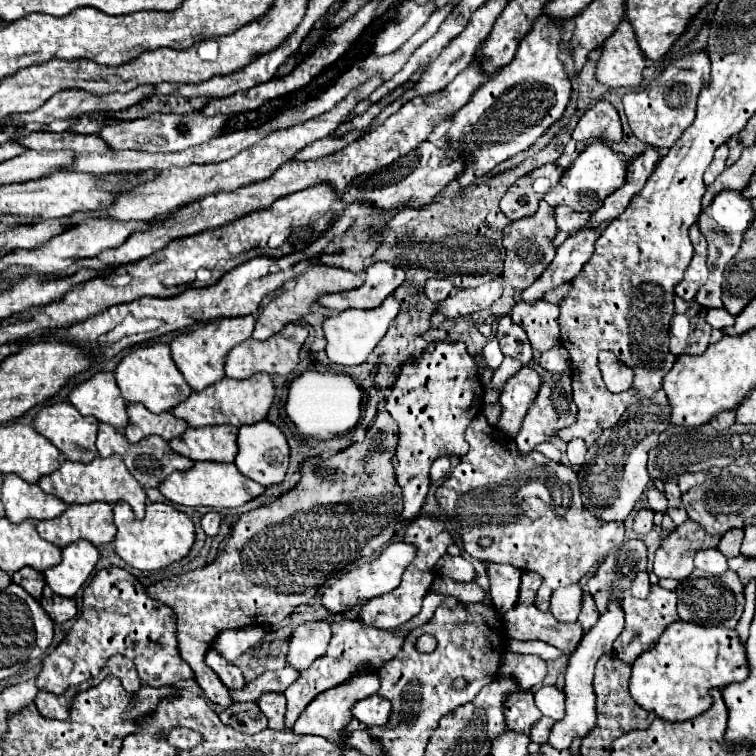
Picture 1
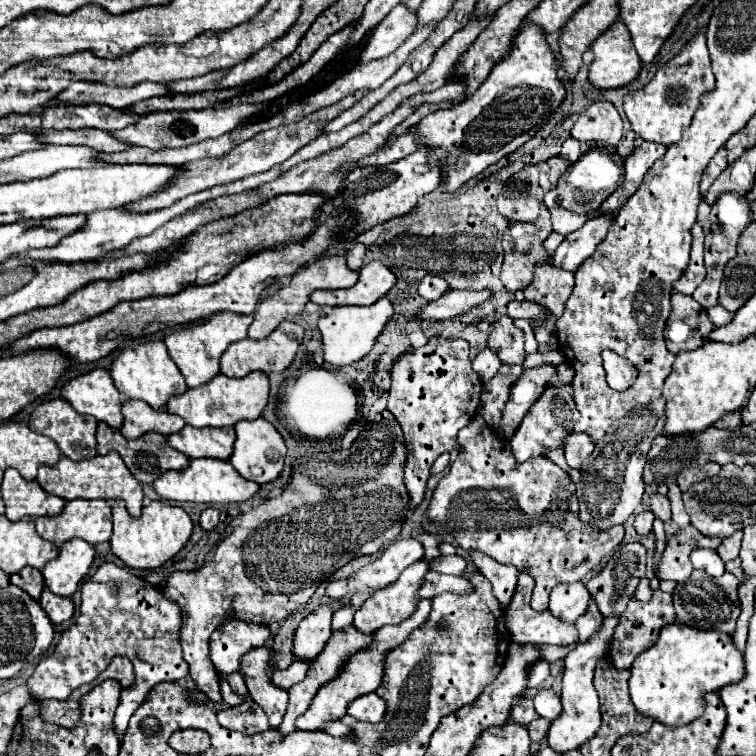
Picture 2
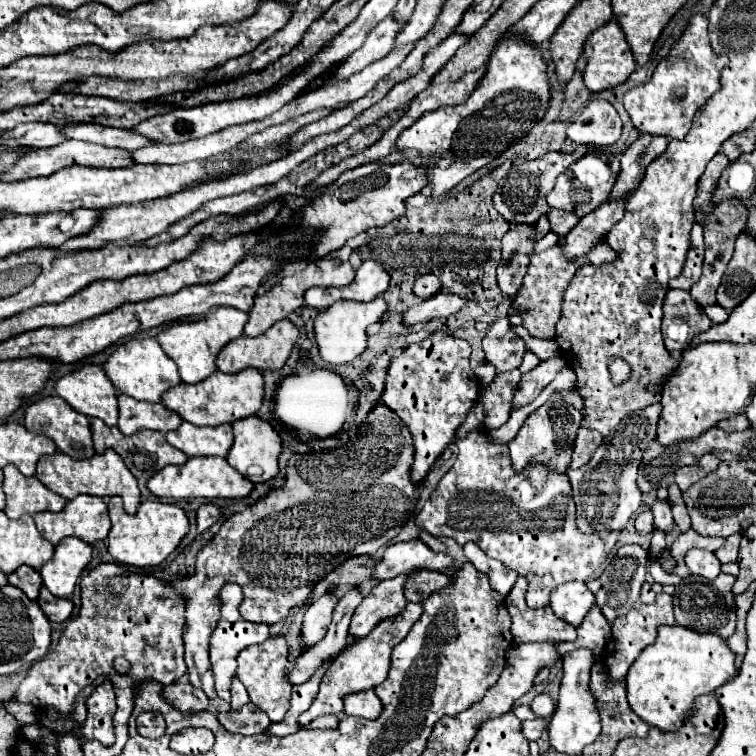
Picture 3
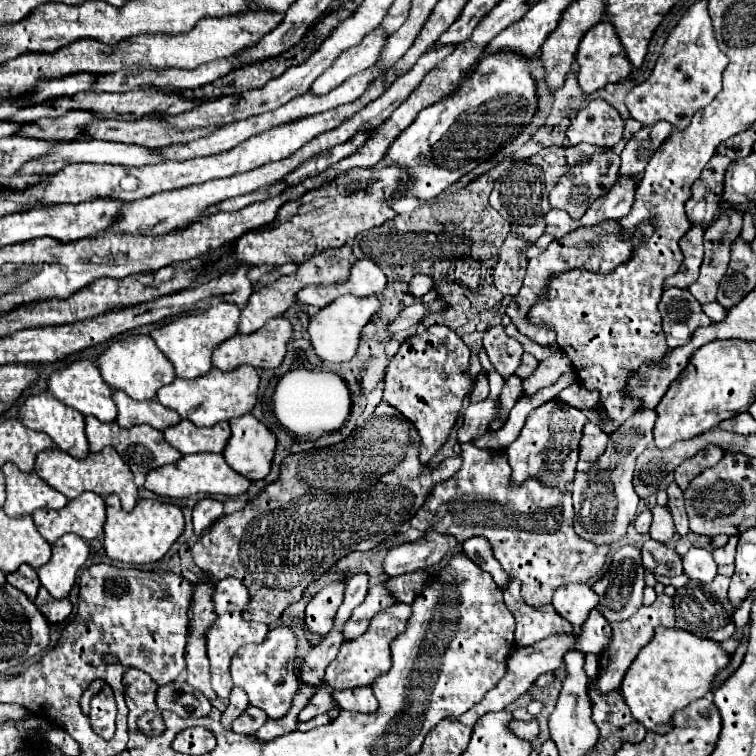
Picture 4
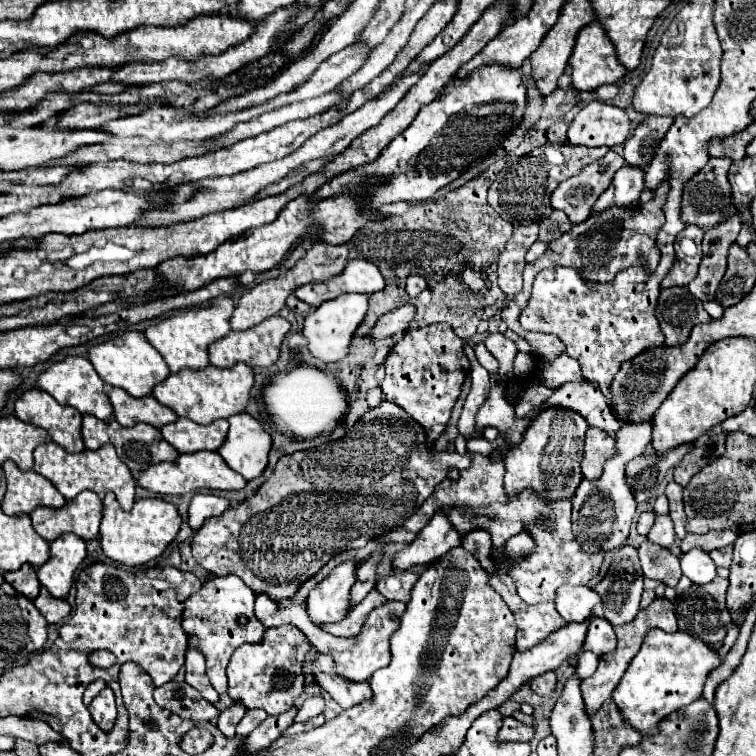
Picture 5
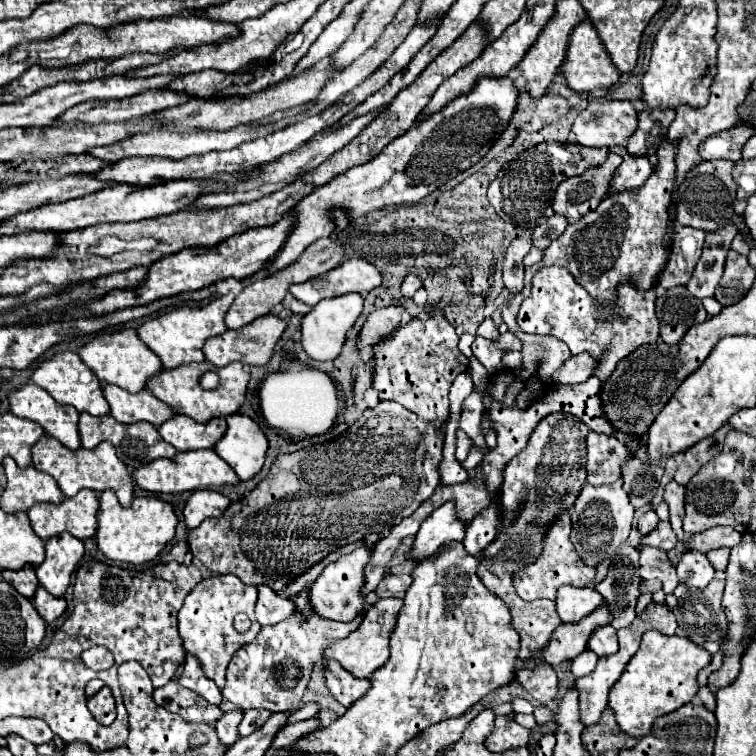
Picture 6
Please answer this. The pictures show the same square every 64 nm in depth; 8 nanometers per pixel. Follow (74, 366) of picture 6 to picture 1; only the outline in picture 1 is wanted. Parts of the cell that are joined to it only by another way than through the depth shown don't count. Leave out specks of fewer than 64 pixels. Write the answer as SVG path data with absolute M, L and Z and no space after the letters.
M98 372L94 378L78 384L70 392L70 404L84 416L96 416L114 428L126 428L126 402L116 386L112 372Z

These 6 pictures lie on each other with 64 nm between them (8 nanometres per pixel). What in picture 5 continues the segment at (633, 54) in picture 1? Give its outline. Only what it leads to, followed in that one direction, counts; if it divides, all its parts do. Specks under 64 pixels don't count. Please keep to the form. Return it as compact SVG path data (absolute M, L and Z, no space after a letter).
M598 20L580 30L574 54L570 56L570 68L572 68L572 84L578 92L592 92L602 84L614 84L626 74L624 64L618 62L616 48L610 44L610 38L606 36L606 30L602 28L602 24L598 24Z

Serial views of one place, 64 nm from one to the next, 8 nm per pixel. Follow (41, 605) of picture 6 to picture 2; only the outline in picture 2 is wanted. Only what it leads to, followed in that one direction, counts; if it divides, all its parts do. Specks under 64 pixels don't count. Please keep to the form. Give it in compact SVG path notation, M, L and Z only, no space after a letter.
M44 588L42 596L40 596L40 604L48 612L48 616L50 616L50 620L54 624L66 622L74 614L74 602L72 602L72 598L60 598L60 596L52 594L48 588Z

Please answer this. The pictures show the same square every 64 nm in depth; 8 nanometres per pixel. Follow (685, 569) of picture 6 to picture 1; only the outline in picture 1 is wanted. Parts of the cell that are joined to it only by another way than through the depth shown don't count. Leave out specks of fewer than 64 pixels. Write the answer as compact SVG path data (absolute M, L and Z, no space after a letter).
M718 548L700 550L696 554L694 562L696 562L696 568L700 568L700 570L712 574L712 576L722 576L728 570L728 560Z

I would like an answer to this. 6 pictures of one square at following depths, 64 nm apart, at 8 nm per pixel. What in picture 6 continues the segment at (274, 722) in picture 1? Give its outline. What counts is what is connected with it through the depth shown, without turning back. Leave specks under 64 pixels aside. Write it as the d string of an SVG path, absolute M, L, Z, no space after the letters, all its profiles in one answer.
M304 590L298 598L294 598L296 614L286 618L280 624L264 626L260 636L248 644L244 644L230 660L226 672L226 686L222 696L228 698L236 708L266 708L270 712L294 712L300 708L302 696L306 692L306 684L312 674L312 666L322 660L322 650L326 644L346 638L354 632L362 622L366 608L378 602L378 594L372 592L366 596L364 610L349 623L332 622L316 616L312 604L308 604L308 590Z

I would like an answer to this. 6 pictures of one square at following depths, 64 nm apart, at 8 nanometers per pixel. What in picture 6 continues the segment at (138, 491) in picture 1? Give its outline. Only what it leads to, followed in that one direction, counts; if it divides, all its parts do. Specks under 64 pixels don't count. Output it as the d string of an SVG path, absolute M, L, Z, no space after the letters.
M42 436L34 448L32 448L32 460L34 460L34 468L52 476L58 484L58 488L64 492L64 496L76 496L82 488L94 490L94 492L104 492L104 490L114 490L120 504L124 508L128 508L132 504L134 498L134 480L130 476L130 472L126 470L124 462L116 456L116 450L112 448L112 444L104 442L98 444L94 450L86 450L80 448L76 452L64 448L56 438L50 436Z

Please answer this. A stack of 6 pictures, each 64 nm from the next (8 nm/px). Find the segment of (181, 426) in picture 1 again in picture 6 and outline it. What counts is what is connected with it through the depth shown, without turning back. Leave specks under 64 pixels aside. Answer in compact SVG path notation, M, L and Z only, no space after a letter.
M104 386L104 398L110 404L110 414L122 424L134 424L146 420L156 428L174 416L172 408L162 400L154 398L152 392L144 390L138 394L130 394L118 386Z

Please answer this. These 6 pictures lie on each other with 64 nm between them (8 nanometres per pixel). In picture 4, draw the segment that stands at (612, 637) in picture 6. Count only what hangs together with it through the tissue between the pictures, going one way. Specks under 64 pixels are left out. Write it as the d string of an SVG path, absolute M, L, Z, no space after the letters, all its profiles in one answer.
M594 608L588 614L586 622L580 626L574 648L580 652L586 652L586 654L588 652L600 654L608 646L608 640L612 640L610 636L612 636L612 630L610 630L608 620L604 620L602 612L598 608Z

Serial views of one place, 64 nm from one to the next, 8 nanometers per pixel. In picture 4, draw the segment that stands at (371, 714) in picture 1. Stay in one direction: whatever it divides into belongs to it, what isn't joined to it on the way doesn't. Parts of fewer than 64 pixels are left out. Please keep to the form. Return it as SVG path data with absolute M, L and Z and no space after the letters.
M370 686L368 688L354 688L354 690L338 692L336 700L338 700L342 710L350 710L350 712L370 714L370 712L378 710L378 700L376 700Z

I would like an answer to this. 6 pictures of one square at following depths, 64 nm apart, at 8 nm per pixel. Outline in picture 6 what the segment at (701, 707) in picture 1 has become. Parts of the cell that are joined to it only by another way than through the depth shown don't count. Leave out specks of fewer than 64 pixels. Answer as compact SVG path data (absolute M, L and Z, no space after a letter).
M648 630L642 636L640 650L632 656L620 680L610 690L608 706L614 710L622 732L642 738L652 732L658 716L670 714L692 702L698 692L698 672L712 662L712 656L702 646L684 636L666 636L658 630Z

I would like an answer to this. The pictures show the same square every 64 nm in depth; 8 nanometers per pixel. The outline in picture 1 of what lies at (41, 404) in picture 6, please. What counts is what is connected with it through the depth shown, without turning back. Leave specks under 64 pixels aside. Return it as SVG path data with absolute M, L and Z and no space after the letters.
M70 402L52 404L52 406L44 408L34 420L36 432L46 436L66 456L66 460L84 462L84 464L90 464L98 456L98 450L96 450L96 444L94 444L96 434L98 434L98 424L100 422L94 416L82 416Z

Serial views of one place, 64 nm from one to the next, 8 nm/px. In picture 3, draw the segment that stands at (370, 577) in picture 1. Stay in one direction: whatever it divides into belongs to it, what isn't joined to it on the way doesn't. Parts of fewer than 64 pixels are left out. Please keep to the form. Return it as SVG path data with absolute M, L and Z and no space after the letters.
M422 540L396 542L384 550L382 560L374 566L372 578L382 582L400 576L400 572L408 572L412 568L426 568L438 572L452 572L455 561L448 554L436 554Z

